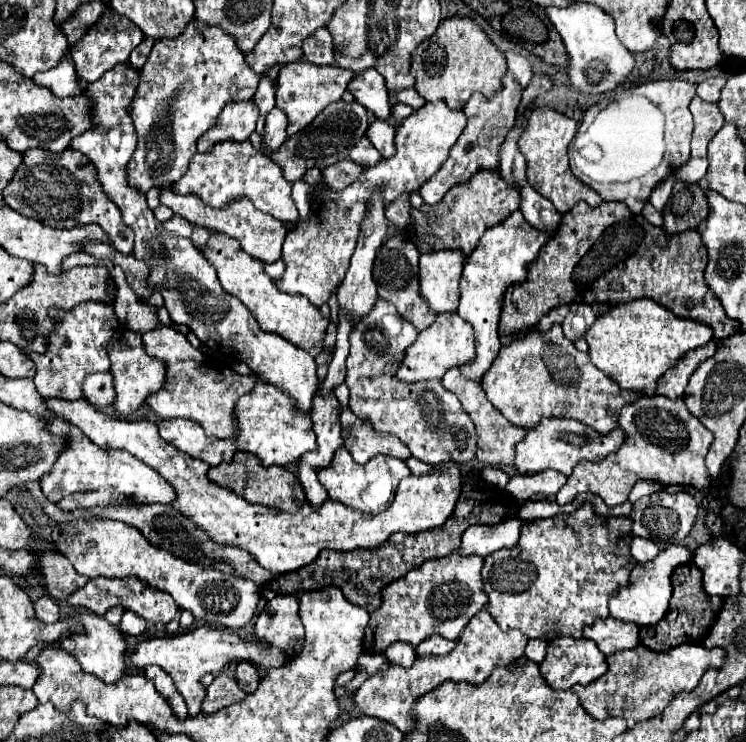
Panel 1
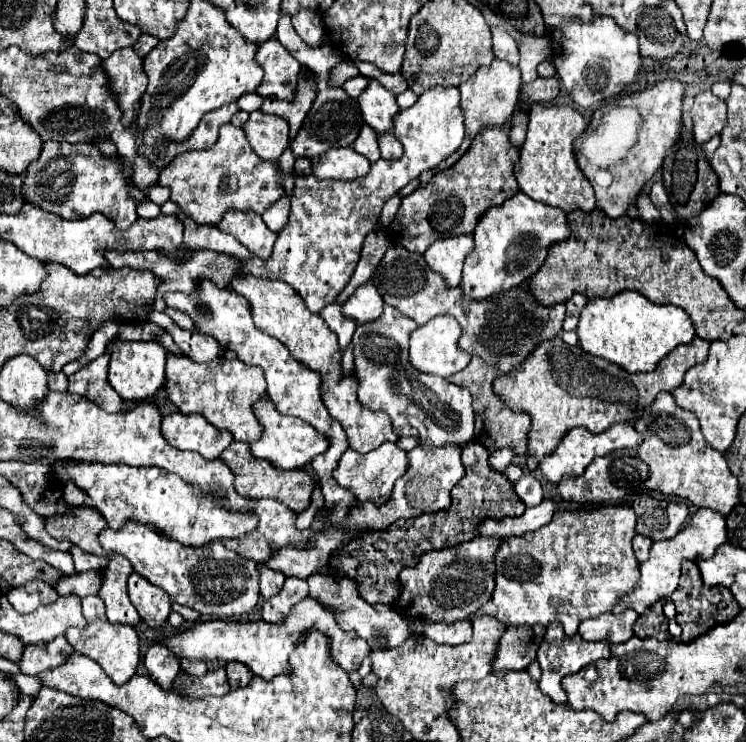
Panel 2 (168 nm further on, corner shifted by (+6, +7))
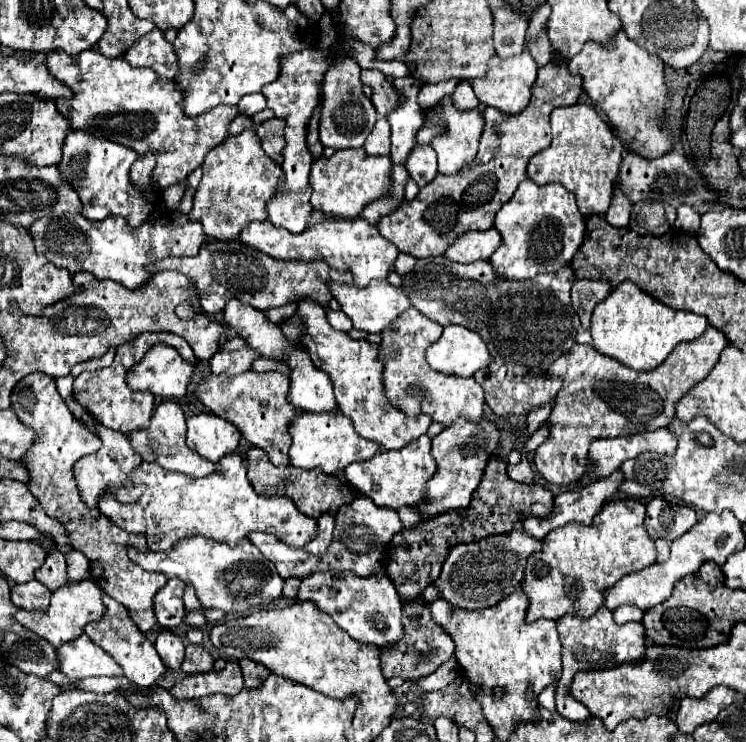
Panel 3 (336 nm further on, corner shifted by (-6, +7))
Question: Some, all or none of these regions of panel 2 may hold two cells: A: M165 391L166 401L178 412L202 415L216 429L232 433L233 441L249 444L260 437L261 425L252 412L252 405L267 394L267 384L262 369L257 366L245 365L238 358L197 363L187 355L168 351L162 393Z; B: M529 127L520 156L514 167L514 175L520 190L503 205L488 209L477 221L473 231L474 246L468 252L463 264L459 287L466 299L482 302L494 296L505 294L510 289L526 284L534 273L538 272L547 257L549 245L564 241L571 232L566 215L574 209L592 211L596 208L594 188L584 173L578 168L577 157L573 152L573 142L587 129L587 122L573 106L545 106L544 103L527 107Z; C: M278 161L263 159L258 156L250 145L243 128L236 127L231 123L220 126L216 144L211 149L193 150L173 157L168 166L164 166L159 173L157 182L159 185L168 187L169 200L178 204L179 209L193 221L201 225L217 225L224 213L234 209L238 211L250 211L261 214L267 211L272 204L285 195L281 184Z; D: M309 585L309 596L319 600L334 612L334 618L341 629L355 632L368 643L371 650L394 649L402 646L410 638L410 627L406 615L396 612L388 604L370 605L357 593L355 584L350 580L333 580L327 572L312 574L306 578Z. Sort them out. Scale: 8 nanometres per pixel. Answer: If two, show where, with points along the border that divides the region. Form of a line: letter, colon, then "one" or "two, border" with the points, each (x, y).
A: one
B: two, border (520, 190), (535, 200), (560, 208), (566, 214)
C: one
D: one

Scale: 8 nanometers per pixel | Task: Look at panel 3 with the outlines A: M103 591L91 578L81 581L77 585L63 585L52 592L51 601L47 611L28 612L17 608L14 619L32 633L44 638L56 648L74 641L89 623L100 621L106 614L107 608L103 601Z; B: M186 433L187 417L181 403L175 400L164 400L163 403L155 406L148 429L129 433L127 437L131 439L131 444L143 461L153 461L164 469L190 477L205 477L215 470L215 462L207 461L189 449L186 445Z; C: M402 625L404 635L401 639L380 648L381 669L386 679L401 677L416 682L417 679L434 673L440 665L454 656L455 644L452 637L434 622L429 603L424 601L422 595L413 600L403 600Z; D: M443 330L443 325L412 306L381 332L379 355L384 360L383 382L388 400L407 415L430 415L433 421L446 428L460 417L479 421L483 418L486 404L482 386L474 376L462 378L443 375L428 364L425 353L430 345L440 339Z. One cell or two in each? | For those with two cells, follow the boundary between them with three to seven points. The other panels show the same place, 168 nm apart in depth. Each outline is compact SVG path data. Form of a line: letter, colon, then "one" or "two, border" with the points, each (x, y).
A: one
B: one
C: one
D: one

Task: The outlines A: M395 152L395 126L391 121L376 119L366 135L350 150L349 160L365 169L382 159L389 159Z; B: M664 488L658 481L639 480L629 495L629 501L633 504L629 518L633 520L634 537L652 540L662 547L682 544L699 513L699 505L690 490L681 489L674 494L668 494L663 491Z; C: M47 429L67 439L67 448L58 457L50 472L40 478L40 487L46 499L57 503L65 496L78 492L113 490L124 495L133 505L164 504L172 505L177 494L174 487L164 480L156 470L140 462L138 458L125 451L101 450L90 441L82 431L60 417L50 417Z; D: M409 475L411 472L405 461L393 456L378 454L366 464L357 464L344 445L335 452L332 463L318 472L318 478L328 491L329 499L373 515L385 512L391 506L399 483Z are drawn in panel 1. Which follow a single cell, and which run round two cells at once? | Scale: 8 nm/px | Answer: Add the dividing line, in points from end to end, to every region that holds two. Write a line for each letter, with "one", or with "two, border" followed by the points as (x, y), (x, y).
A: two, border (366, 135), (373, 147), (382, 158)
B: two, border (662, 491), (642, 496), (633, 504)
C: one
D: one

